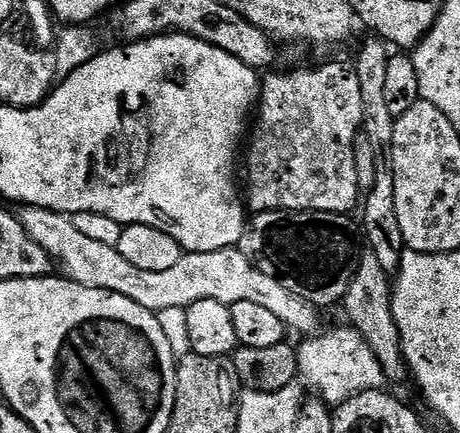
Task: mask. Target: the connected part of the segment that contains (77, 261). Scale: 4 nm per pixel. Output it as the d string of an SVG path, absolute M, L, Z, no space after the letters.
M22 207L19 219L21 225L27 230L27 234L39 246L43 246L43 250L47 250L47 254L59 265L60 271L68 279L88 288L123 294L123 298L131 298L131 302L139 302L139 306L143 306L149 312L158 313L172 308L186 309L195 302L203 302L204 300L214 300L227 305L235 302L255 302L258 306L271 310L271 314L275 314L279 318L279 322L283 322L290 333L313 334L318 331L318 309L311 304L306 304L303 298L299 298L299 294L291 294L291 290L283 290L283 286L279 286L279 282L275 282L275 278L267 278L267 274L263 274L263 270L255 270L255 266L251 266L251 262L247 262L240 247L224 248L214 252L185 252L181 260L175 262L175 266L170 266L167 270L139 270L139 266L131 266L131 262L127 262L127 258L123 258L123 254L119 254L117 247L103 246L103 242L94 242L91 238L79 234L79 230L75 230L72 219L61 212L52 212L46 208Z

